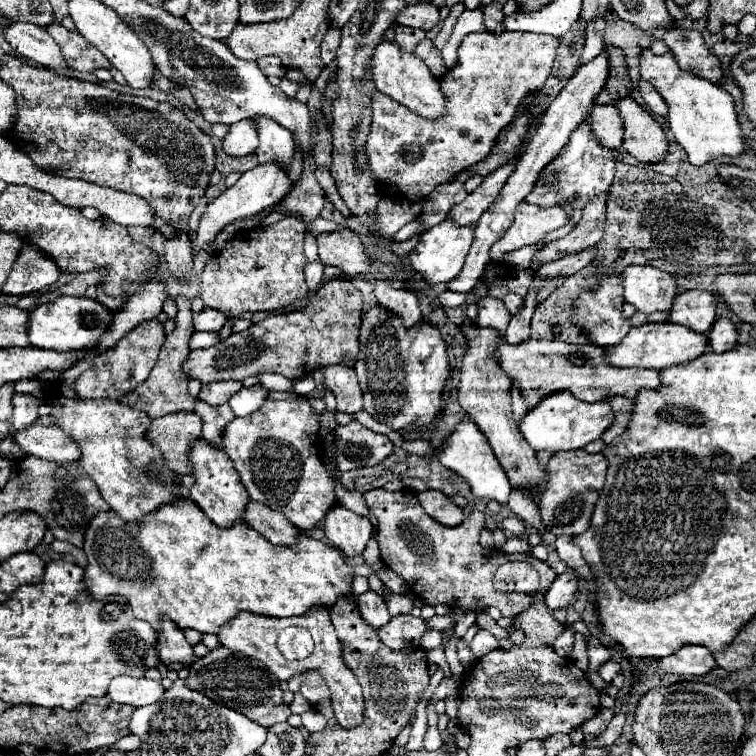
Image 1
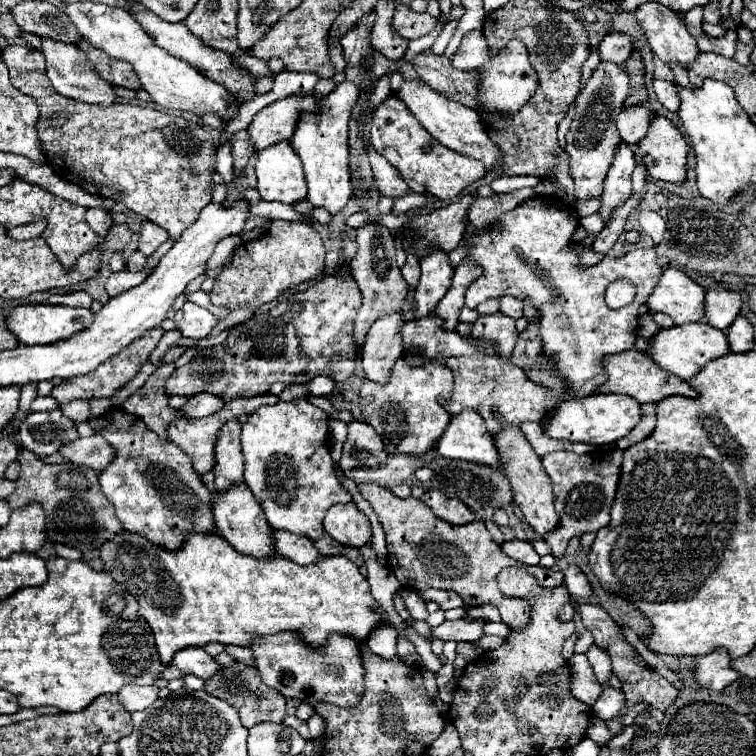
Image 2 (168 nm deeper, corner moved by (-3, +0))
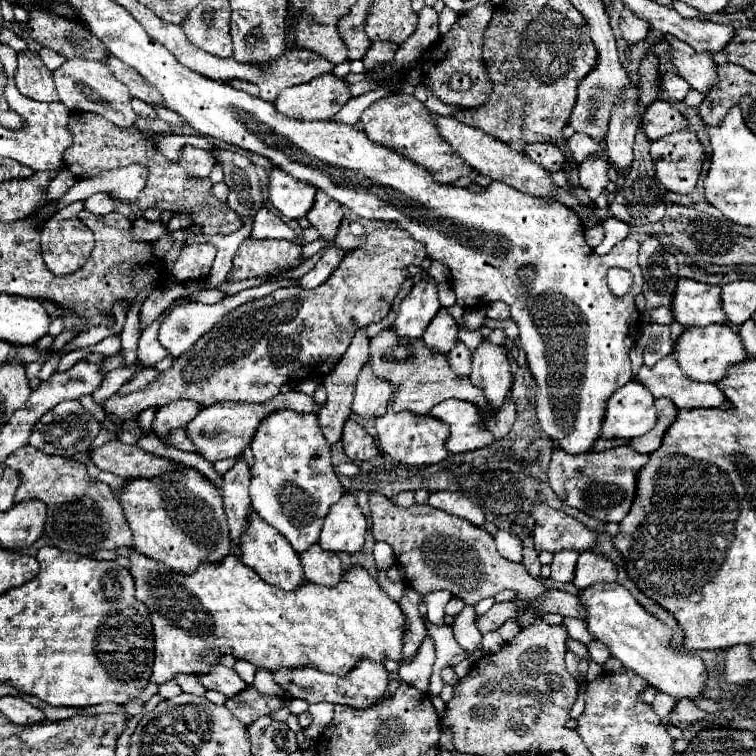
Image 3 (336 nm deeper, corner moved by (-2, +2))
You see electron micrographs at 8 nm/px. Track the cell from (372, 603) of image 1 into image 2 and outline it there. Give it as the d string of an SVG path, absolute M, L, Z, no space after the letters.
M381 626L381 630L377 630L377 634L373 634L373 638L369 638L367 648L377 654L383 660L393 660L397 658L397 632L393 626Z

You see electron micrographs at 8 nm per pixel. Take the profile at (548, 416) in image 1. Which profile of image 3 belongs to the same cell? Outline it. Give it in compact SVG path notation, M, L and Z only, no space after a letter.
M634 380L620 386L606 406L602 420L602 438L636 438L652 430L656 424L654 396Z

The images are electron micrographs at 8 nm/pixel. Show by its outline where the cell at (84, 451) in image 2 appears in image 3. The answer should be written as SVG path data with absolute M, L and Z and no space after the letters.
M110 440L88 452L90 460L106 472L112 472L122 478L136 476L158 476L162 472L176 470L180 464L144 452L136 444L124 444L120 440Z

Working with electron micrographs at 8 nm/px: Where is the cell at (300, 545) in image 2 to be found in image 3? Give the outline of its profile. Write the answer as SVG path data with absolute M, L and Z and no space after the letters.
M312 544L304 556L298 556L304 568L304 576L308 582L322 584L322 586L334 586L340 580L340 574L344 572L342 562L334 552L322 550L318 544Z

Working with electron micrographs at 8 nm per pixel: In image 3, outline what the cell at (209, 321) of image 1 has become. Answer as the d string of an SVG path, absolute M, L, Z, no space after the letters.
M282 279L272 283L264 283L260 286L243 290L234 294L234 296L228 296L224 302L220 304L214 304L214 306L206 306L206 304L198 304L198 302L186 302L186 304L180 304L180 306L174 306L168 316L162 320L160 324L160 344L170 352L170 356L180 356L184 354L196 340L200 340L200 336L204 336L204 332L210 332L216 324L220 324L220 320L232 312L234 308L238 308L240 304L246 304L246 302L252 301L256 298L261 298L270 295L272 292L280 288L289 288L297 286L299 284L298 279Z

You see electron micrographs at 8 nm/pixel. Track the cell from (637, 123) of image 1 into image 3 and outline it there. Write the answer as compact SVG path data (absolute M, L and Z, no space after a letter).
M680 130L652 142L650 156L658 180L670 192L688 194L694 190L704 160L704 148L694 132Z

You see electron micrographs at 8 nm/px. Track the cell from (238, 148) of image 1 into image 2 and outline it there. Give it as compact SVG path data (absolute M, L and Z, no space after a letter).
M315 94L287 96L257 112L247 128L257 152L281 140L291 140L301 114L317 114L321 100L323 98Z

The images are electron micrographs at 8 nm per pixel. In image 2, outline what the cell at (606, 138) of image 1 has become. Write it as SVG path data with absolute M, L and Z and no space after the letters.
M645 106L625 108L617 116L617 128L619 128L621 140L625 140L629 144L637 144L647 134L653 116L655 116L655 112Z

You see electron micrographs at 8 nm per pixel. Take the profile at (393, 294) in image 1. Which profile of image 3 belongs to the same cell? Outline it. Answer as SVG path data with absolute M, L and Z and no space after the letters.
M366 362L356 382L352 410L364 418L380 416L388 408L390 394L392 394L392 384L388 384L388 380L378 380L378 376L372 376L372 364Z

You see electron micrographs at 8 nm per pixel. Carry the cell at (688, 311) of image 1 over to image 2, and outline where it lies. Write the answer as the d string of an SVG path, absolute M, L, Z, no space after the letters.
M711 288L705 296L705 322L727 330L733 320L739 316L739 310L743 306L743 296L737 290L723 290L723 288Z

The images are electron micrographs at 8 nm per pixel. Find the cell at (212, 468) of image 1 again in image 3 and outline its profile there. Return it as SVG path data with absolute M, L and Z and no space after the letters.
M254 510L248 514L246 532L244 532L244 536L240 536L238 548L240 548L242 562L246 566L250 566L252 570L256 570L258 576L262 580L266 580L268 584L276 584L284 590L294 590L298 584L302 584L306 580L296 552L292 552L292 548L288 548L288 542L284 540L284 536L280 536L280 532L276 532L270 524L264 524L264 520L260 520L260 516L256 516Z

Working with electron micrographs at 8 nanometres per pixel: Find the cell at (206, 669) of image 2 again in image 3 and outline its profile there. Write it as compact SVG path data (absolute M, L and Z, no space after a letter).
M212 664L210 672L196 674L196 678L200 680L200 684L204 684L204 688L218 690L228 698L246 688L246 682L240 680L240 676L236 674L234 668L226 668L226 666L220 666L220 664Z

